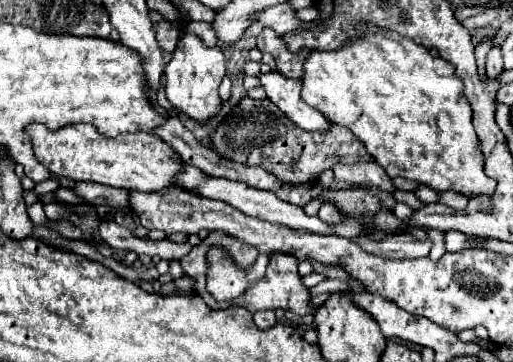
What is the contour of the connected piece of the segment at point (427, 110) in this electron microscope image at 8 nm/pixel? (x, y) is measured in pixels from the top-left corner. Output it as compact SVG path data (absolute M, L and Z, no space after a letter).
M363 25L363 39L347 41L341 49L319 51L313 49L305 59L301 97L311 107L321 111L331 123L347 127L363 141L369 155L385 169L389 177L405 177L425 183L435 191L457 191L465 197L491 193L495 181L483 171L483 155L479 139L471 125L471 105L463 95L463 83L455 77L455 67L441 57L433 57L429 49L411 43L395 31L371 31Z

